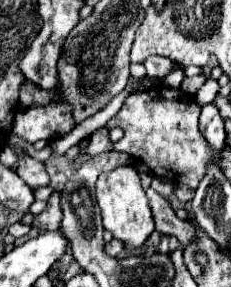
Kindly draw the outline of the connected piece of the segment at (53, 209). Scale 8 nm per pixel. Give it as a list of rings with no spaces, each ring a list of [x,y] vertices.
[[[54,191],[54,193],[50,195],[50,199],[48,199],[46,209],[44,209],[40,215],[36,215],[36,219],[34,219],[34,227],[52,231],[52,229],[60,229],[60,221],[62,221],[60,191]]]

